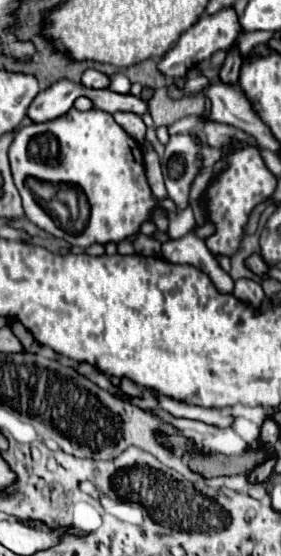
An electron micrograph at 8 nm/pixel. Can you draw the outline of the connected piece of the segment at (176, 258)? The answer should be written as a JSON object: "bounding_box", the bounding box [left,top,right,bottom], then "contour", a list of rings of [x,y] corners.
{"bounding_box":[163,230,233,294],"contour":[[[193,230],[179,240],[165,242],[163,258],[173,264],[189,264],[203,270],[221,294],[233,294],[233,278],[219,268],[215,256],[209,252],[205,242],[195,236]]]}

